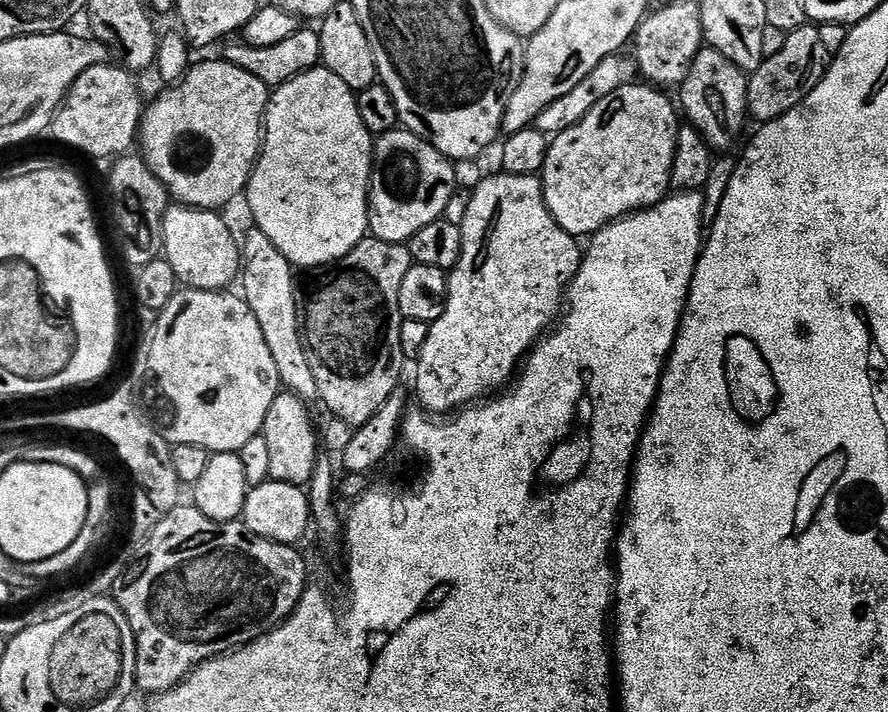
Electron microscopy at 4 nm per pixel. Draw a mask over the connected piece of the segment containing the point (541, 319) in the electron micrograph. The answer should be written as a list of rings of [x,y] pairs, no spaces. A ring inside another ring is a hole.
[[[501,171],[500,176],[488,176],[472,192],[472,201],[464,212],[464,220],[460,224],[462,230],[462,254],[458,266],[448,276],[448,301],[442,318],[428,325],[428,337],[420,347],[416,364],[416,396],[420,399],[419,407],[429,414],[451,414],[465,406],[475,405],[493,394],[499,393],[517,375],[522,361],[536,347],[536,343],[553,327],[554,321],[561,315],[562,305],[566,300],[566,289],[571,285],[580,269],[582,248],[579,248],[577,237],[570,235],[550,214],[544,201],[544,185],[539,175],[515,176]]]

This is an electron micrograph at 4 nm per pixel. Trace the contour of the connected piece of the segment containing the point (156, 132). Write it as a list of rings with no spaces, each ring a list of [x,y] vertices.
[[[217,58],[217,60],[208,60],[205,64],[199,64],[199,62],[193,63],[178,86],[168,86],[163,90],[165,92],[149,108],[147,105],[143,109],[138,133],[139,151],[142,153],[146,163],[148,163],[149,170],[163,182],[164,187],[168,190],[169,197],[177,205],[187,206],[189,208],[203,208],[205,210],[223,209],[223,204],[230,203],[239,192],[241,195],[247,189],[248,180],[252,177],[252,169],[255,168],[256,160],[260,157],[262,137],[264,135],[264,113],[268,111],[268,102],[270,99],[268,84],[262,82],[262,78],[254,78],[254,74],[250,74],[246,70],[234,66],[229,60]]]

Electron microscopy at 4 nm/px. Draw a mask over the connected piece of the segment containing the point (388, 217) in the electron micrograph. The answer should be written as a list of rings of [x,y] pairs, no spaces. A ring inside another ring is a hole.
[[[403,126],[378,137],[372,150],[372,182],[368,185],[368,226],[371,235],[382,242],[407,244],[410,237],[422,230],[422,226],[430,226],[430,222],[441,219],[456,192],[456,172],[452,168],[455,168],[453,161]]]

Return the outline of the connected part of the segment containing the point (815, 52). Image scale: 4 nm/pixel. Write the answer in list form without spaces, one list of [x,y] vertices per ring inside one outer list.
[[[805,26],[789,32],[782,50],[773,56],[765,56],[762,66],[748,76],[748,116],[756,122],[767,122],[794,110],[794,106],[816,89],[829,63],[830,53],[822,42],[819,27]]]

